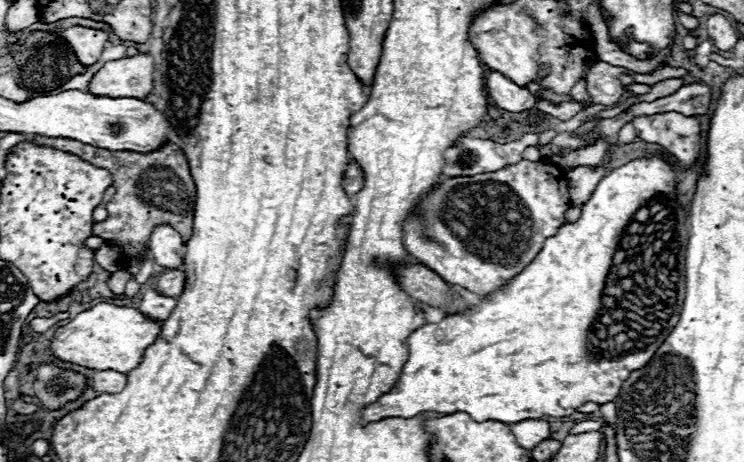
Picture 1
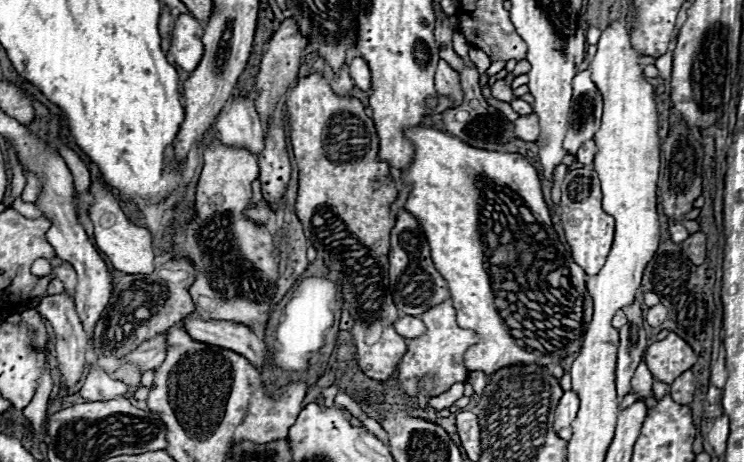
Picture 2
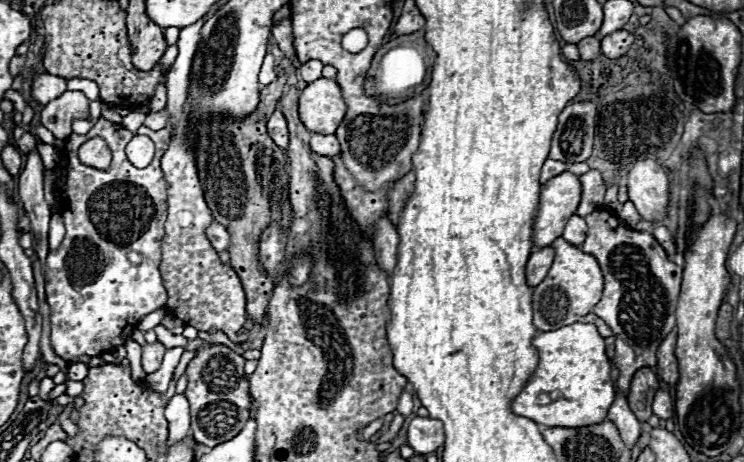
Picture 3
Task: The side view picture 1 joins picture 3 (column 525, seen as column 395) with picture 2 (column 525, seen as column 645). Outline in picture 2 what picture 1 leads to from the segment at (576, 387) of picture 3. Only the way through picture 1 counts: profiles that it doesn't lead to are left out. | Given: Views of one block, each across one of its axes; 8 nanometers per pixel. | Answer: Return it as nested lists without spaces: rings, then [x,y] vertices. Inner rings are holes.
[[[416,126],[406,130],[406,136],[414,142],[416,146],[416,156],[410,164],[410,168],[402,174],[402,182],[406,186],[410,186],[410,196],[406,202],[406,210],[412,212],[428,242],[430,242],[430,250],[432,250],[432,260],[438,268],[438,272],[444,276],[444,280],[448,282],[450,294],[452,294],[452,302],[454,308],[458,312],[458,326],[474,330],[482,336],[482,340],[474,346],[470,346],[464,354],[464,364],[470,372],[496,372],[498,368],[504,368],[506,364],[546,364],[546,366],[556,366],[560,364],[560,360],[564,360],[566,356],[574,354],[576,350],[582,348],[582,336],[586,334],[590,316],[592,316],[592,298],[586,290],[586,274],[582,272],[582,268],[576,262],[570,262],[570,254],[566,252],[566,248],[562,246],[554,226],[552,226],[552,218],[550,218],[550,210],[544,202],[542,196],[542,184],[540,184],[540,176],[536,172],[536,168],[520,154],[510,154],[510,152],[488,152],[488,150],[478,150],[472,148],[468,144],[464,144],[462,140],[434,130],[430,126]]]

